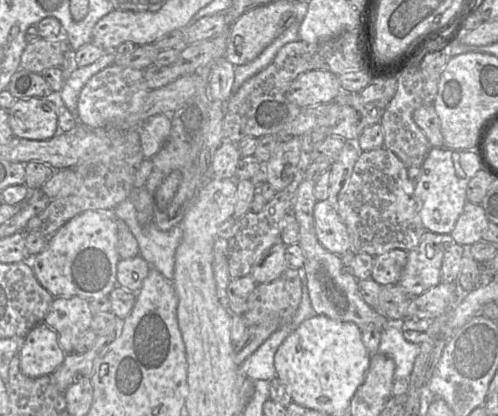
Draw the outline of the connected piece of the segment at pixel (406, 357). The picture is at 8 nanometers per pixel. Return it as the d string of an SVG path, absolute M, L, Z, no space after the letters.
M388 323L382 329L378 347L378 353L391 357L395 362L394 380L410 376L415 358L420 352L420 344L405 340L398 324Z

